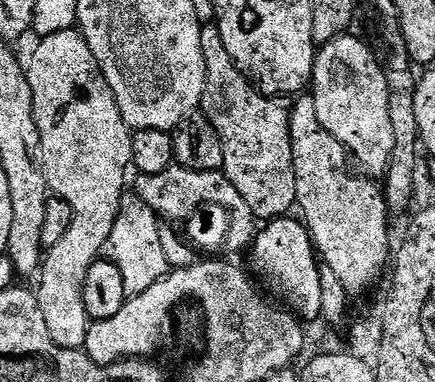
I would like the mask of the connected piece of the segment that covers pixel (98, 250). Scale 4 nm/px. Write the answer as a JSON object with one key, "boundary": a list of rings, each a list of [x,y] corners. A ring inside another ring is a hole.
{"boundary":[[[77,28],[53,33],[37,43],[39,45],[35,47],[25,71],[32,87],[36,127],[40,127],[42,162],[51,194],[66,200],[72,209],[72,223],[60,243],[45,250],[36,292],[40,311],[44,311],[44,323],[48,323],[48,335],[52,335],[52,343],[65,349],[85,350],[92,322],[88,311],[84,311],[84,279],[88,276],[88,267],[92,267],[92,263],[103,256],[108,235],[112,235],[112,227],[120,211],[122,195],[128,189],[126,168],[129,170],[132,165],[132,131],[124,123],[124,115],[120,115],[112,87],[108,87],[108,79],[104,79],[96,63],[96,55],[92,55]]]}

